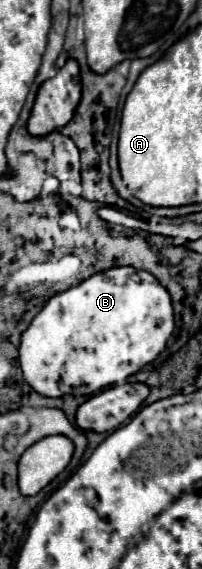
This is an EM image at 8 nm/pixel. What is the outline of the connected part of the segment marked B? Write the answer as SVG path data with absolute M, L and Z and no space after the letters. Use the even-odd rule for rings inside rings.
M114 266L52 296L24 330L18 362L26 382L42 396L88 396L150 364L173 331L172 300L158 278L132 266Z

